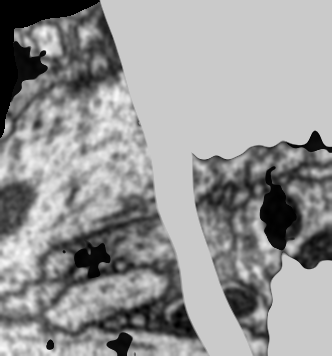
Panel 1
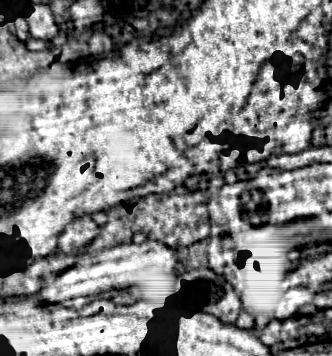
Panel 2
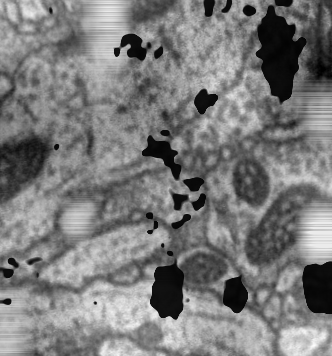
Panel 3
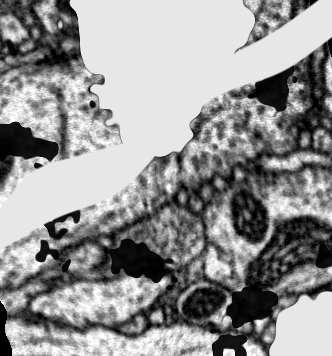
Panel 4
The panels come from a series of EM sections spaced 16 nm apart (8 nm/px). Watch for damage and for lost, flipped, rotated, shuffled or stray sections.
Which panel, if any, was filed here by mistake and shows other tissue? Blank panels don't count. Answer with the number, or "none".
none

